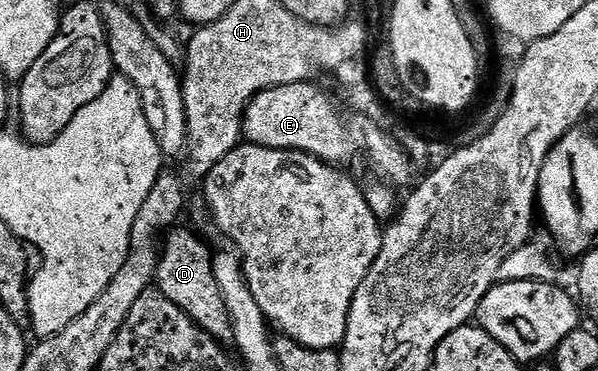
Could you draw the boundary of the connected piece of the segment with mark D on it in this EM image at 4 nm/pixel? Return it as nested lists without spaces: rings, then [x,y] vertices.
[[[171,230],[161,244],[156,274],[157,290],[213,339],[223,345],[233,344],[232,321],[228,317],[228,305],[224,305],[220,287],[216,285],[212,251],[209,251],[192,232],[178,230]]]

